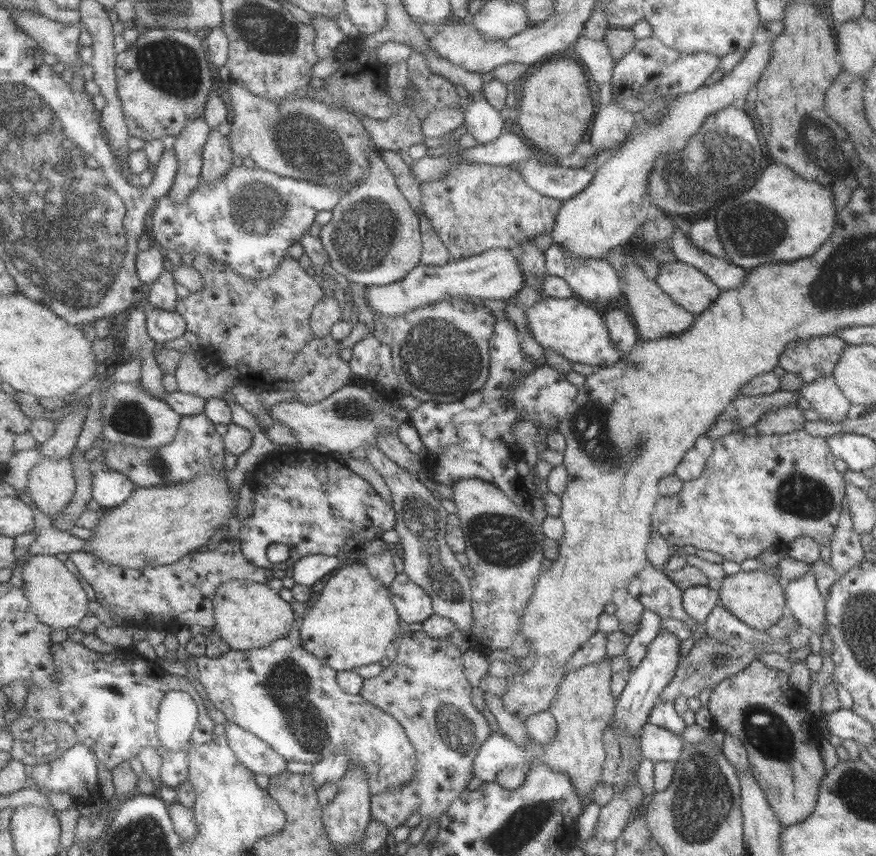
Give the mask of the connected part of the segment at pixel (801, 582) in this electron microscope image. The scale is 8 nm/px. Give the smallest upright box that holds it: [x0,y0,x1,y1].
[783,567,825,636]

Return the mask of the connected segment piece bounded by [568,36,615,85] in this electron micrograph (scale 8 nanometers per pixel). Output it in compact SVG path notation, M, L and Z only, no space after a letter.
M580 36L575 45L569 48L568 54L577 60L581 60L581 64L589 71L591 78L597 85L599 83L610 85L615 61L602 40L591 40L590 38Z

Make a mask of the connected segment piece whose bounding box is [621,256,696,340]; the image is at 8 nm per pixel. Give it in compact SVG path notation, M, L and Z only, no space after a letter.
M631 256L625 257L625 267L621 280L625 284L623 294L625 295L629 314L634 320L637 332L642 339L660 339L678 335L687 330L693 323L696 315L687 312L683 307L675 304L655 283L643 277L643 271L637 263L633 264Z

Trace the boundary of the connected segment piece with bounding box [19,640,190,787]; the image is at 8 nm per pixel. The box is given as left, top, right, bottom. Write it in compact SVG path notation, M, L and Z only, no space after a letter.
M67 640L65 643L53 643L51 653L53 653L55 669L60 674L60 677L57 678L59 686L54 691L29 687L26 703L23 710L19 711L19 717L53 718L61 722L68 722L77 732L78 744L89 747L97 755L99 762L106 764L111 770L121 762L125 762L125 760L137 758L142 749L155 748L163 757L160 778L164 785L178 787L181 782L188 780L190 775L189 749L173 753L161 744L158 737L161 701L169 692L184 689L186 679L165 671L163 666L153 668L153 660L146 659L137 652L124 650L124 647L120 650L113 650L108 654L99 654L86 649L83 644Z

